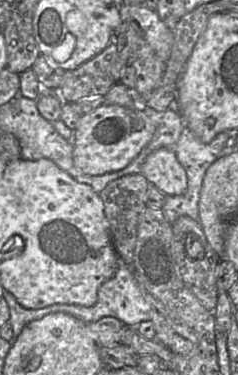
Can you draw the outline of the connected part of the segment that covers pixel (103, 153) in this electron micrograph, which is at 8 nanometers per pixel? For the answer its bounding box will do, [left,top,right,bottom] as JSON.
[73,103,157,175]

